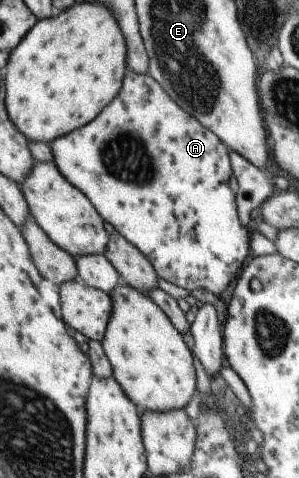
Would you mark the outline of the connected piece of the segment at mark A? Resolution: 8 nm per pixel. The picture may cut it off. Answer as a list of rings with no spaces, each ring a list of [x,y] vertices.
[[[128,70],[123,83],[123,90],[115,97],[115,101],[111,101],[111,105],[107,105],[107,111],[103,111],[98,118],[93,119],[83,129],[55,139],[49,147],[54,157],[53,161],[58,165],[63,175],[89,197],[103,219],[111,224],[118,233],[121,233],[129,243],[133,243],[153,263],[159,278],[189,292],[192,289],[203,289],[217,298],[227,297],[229,290],[234,285],[235,278],[249,260],[250,254],[250,231],[245,231],[243,229],[245,226],[239,222],[237,213],[235,213],[235,199],[233,199],[233,193],[229,189],[231,169],[229,169],[230,159],[227,159],[227,149],[211,129],[207,129],[197,117],[179,107],[155,77],[147,73],[135,73],[135,71]]]

